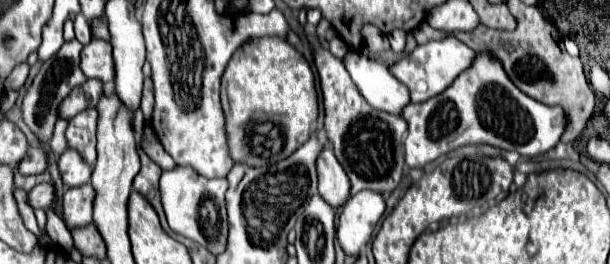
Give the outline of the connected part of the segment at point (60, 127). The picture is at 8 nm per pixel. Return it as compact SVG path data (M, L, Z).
M56 121L56 127L54 127L54 133L52 133L52 139L50 139L50 147L54 151L54 155L62 155L68 145L66 145L66 137L64 137L64 131L66 131L66 125L68 121Z

